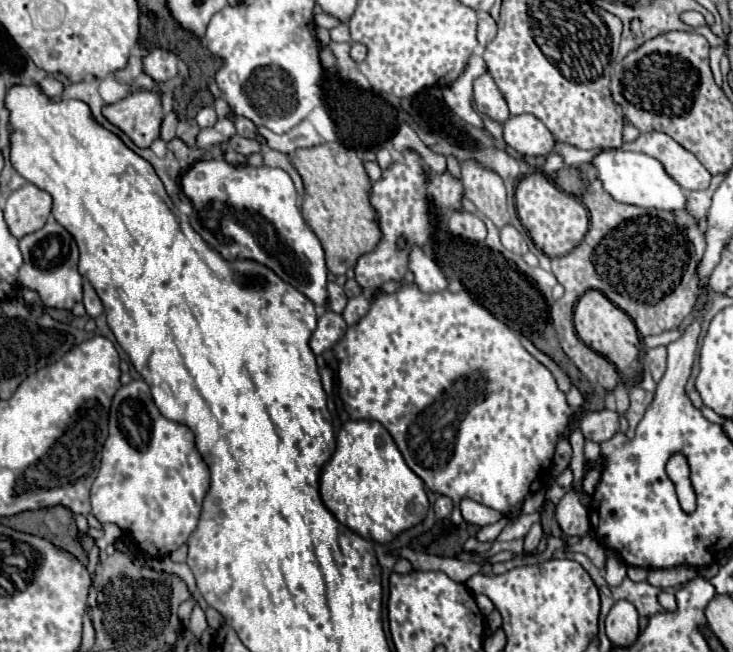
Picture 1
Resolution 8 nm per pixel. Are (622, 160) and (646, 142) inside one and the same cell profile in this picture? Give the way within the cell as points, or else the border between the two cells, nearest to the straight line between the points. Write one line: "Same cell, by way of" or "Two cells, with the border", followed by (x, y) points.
Two cells, with the border (622, 148), (627, 151), (644, 153), (654, 157), (659, 163), (663, 164), (667, 175), (670, 175), (671, 179), (674, 179), (680, 186)

